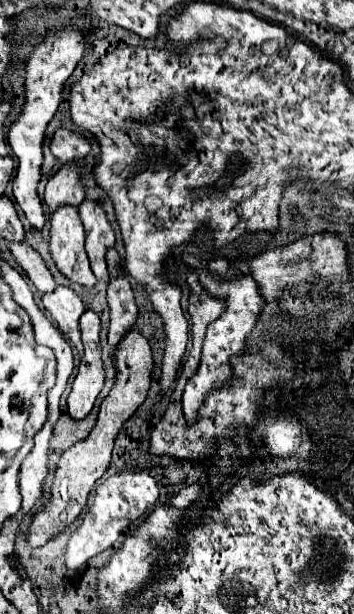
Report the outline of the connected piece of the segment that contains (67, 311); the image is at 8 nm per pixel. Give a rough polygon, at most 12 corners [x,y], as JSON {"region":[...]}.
{"region":[[72,288],[42,294],[46,312],[82,352],[78,316],[86,310]]}

